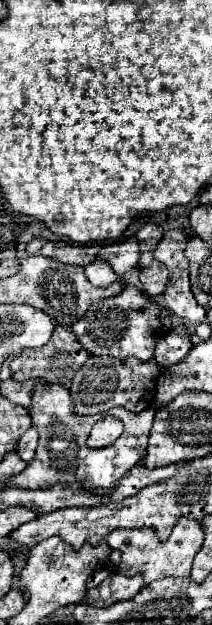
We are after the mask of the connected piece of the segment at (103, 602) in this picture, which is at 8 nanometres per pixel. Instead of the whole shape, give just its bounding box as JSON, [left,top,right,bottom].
[86,573,144,608]

